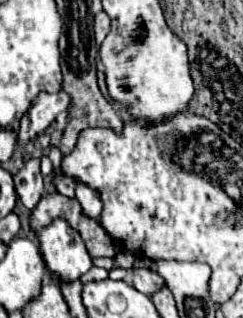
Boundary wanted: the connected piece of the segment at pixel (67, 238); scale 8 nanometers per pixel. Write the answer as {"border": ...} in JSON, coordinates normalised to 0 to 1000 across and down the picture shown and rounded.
{"border":[[[226,686],[152,748],[193,843],[251,874],[325,874],[383,836],[333,736],[267,686]]]}

